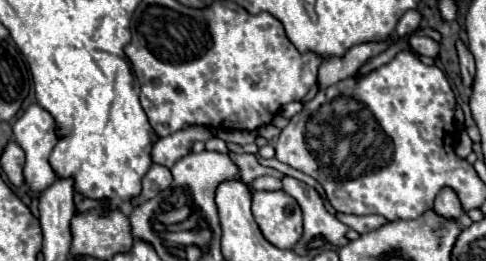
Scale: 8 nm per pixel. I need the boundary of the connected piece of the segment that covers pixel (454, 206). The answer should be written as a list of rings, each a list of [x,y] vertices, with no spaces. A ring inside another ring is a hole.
[[[443,189],[443,191],[437,195],[433,211],[437,211],[437,215],[441,215],[441,217],[445,217],[445,219],[453,219],[453,221],[457,221],[459,215],[463,213],[461,203],[459,203],[455,191],[451,191],[451,189]]]

